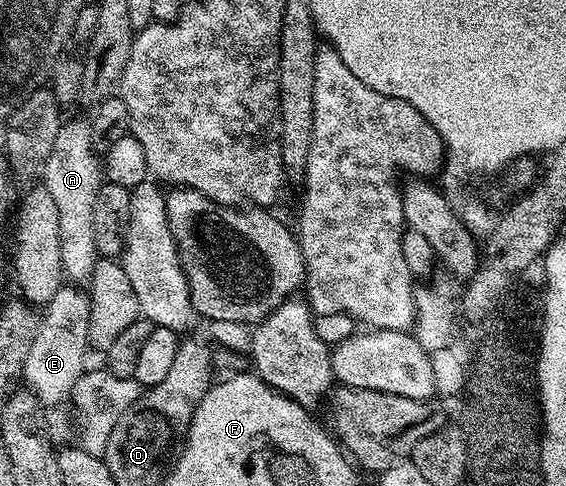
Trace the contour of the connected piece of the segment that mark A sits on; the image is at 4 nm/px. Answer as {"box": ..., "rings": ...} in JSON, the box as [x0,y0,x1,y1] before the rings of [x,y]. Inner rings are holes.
{"box":[43,121,102,283],"rings":[[[72,121],[61,124],[54,139],[54,147],[44,165],[43,188],[50,191],[54,207],[58,207],[60,220],[60,250],[65,278],[72,283],[87,283],[98,260],[98,250],[94,239],[92,216],[94,203],[102,184],[102,165],[92,147],[92,130],[89,122]],[[72,280],[72,281],[71,281]]]}

